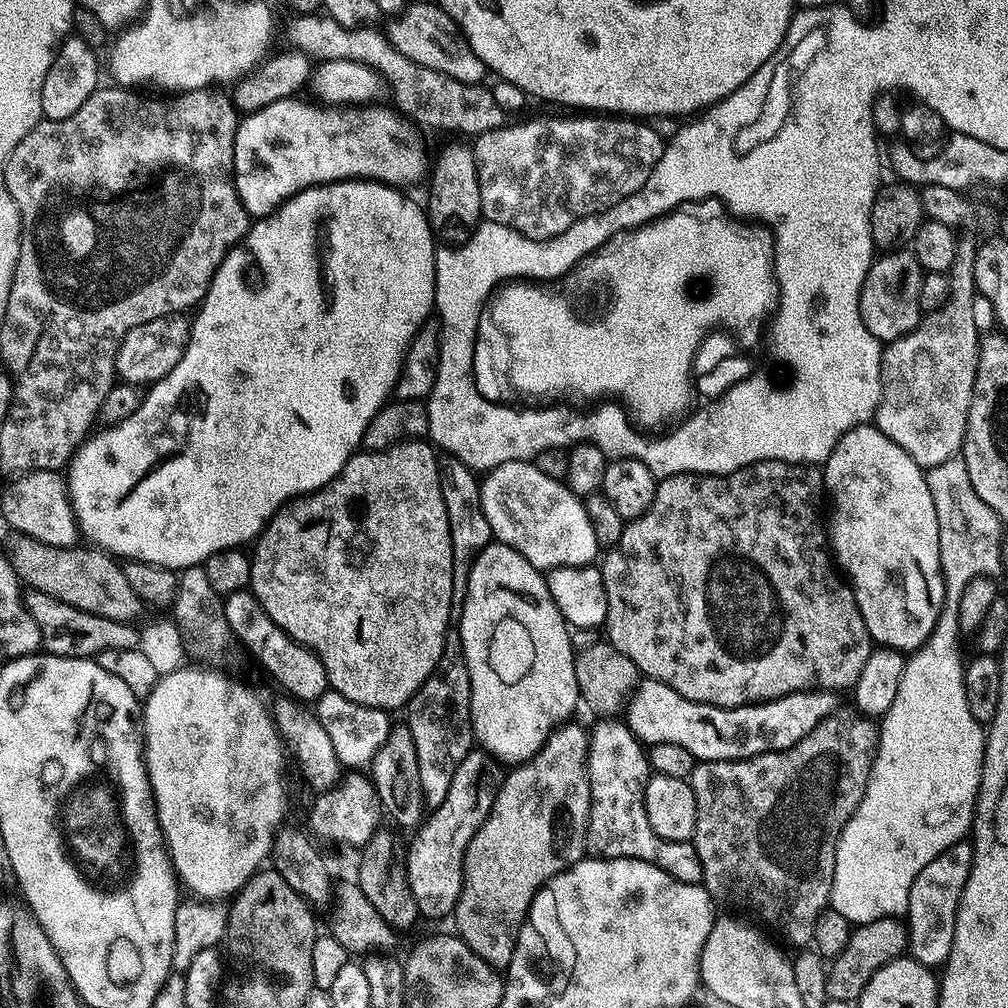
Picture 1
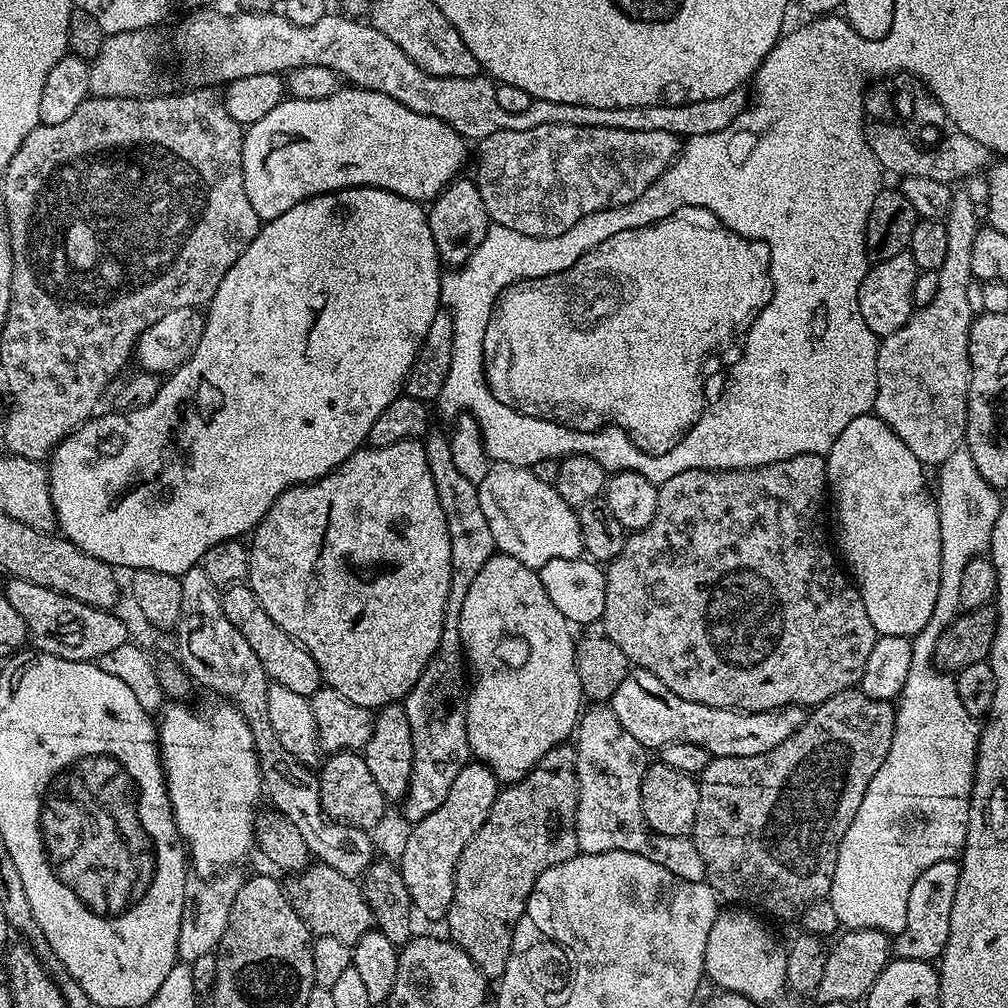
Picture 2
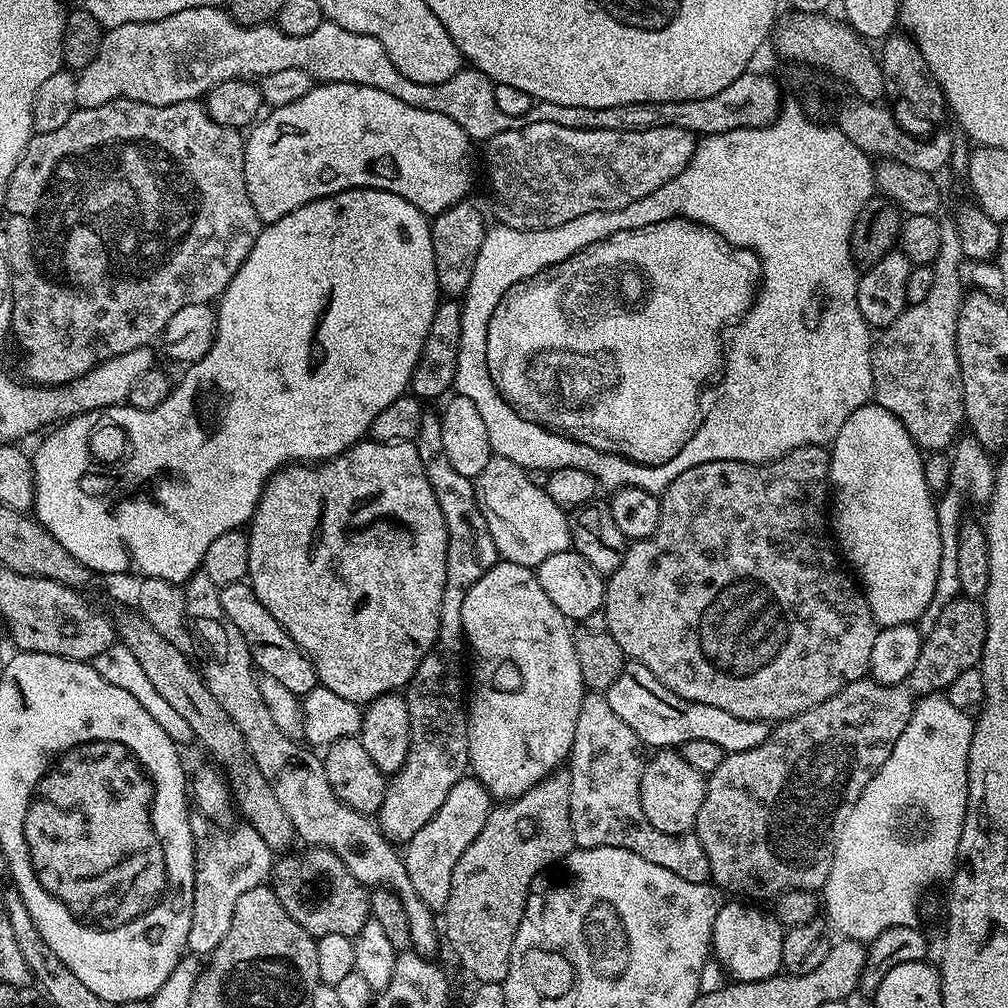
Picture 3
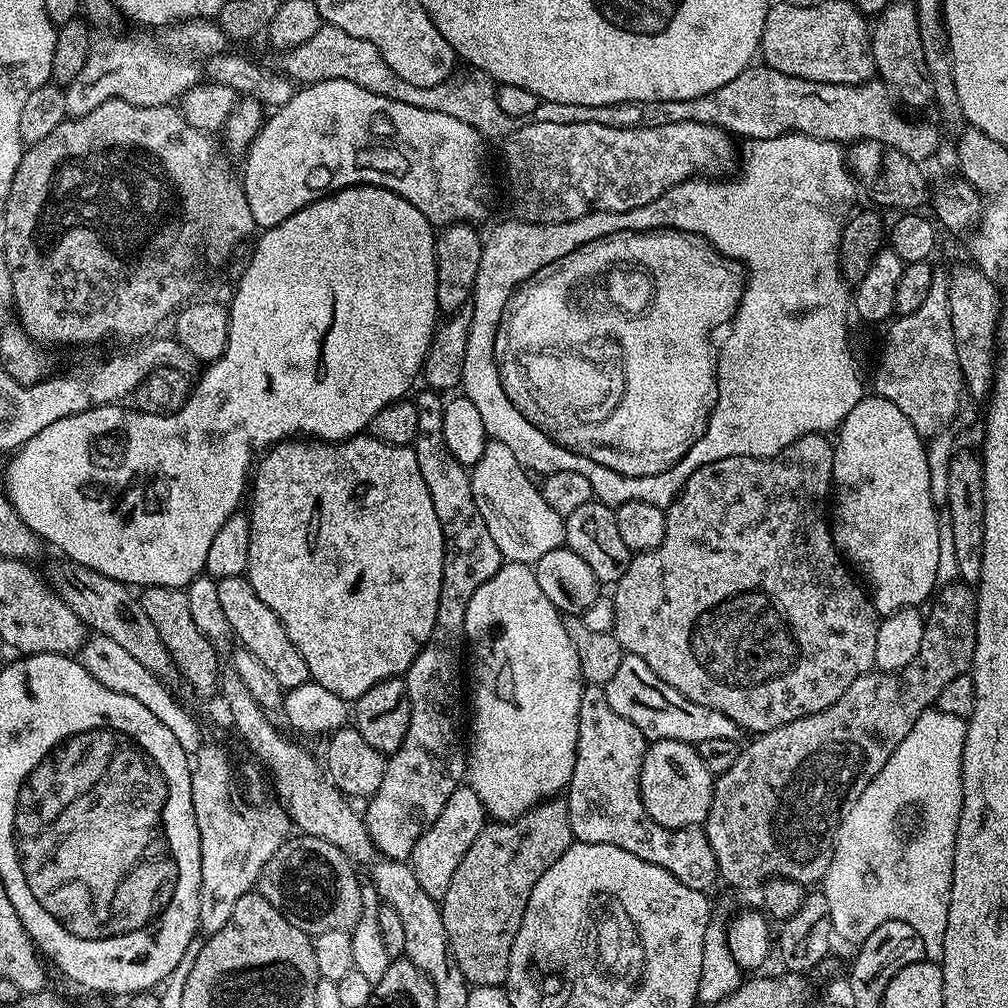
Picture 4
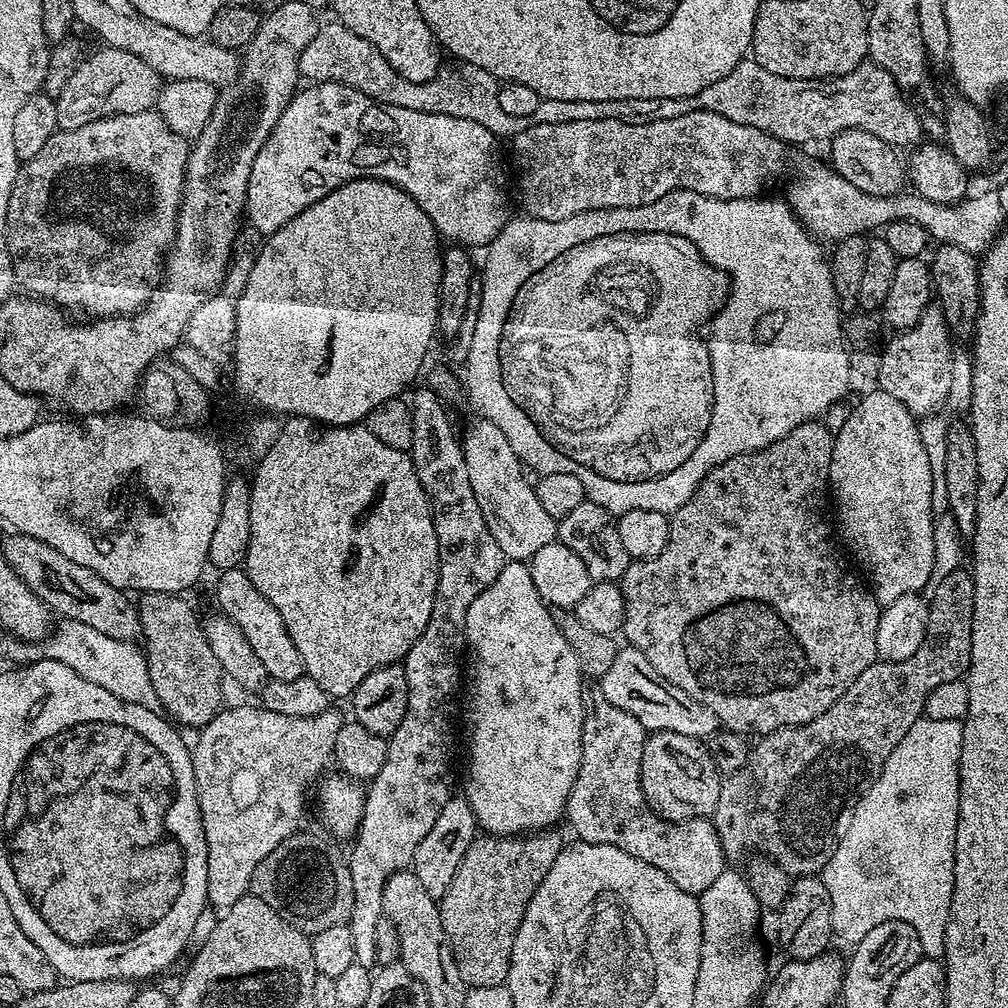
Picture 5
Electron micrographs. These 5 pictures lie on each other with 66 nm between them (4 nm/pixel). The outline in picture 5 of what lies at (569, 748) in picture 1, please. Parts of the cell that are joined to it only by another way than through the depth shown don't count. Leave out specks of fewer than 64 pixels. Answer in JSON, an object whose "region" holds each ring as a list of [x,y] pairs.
{"region":[[[541,830],[522,836],[480,834],[474,842],[470,842],[470,850],[466,850],[462,862],[458,865],[458,871],[454,873],[454,879],[450,881],[450,887],[438,902],[442,930],[446,930],[446,938],[450,938],[458,974],[462,974],[462,982],[469,989],[498,986],[507,981],[514,938],[518,934],[518,926],[522,926],[526,906],[530,906],[534,890],[542,886],[542,878],[550,874],[550,866],[554,866],[554,858],[558,858],[564,846],[565,841],[560,840],[556,830]]]}

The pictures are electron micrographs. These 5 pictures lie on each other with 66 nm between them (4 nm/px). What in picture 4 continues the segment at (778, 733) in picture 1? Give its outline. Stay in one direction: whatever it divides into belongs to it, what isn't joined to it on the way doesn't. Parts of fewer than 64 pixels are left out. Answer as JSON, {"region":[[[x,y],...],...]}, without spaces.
{"region":[[[625,655],[618,665],[614,678],[603,685],[606,698],[610,698],[610,706],[616,713],[622,714],[629,722],[634,722],[638,730],[642,730],[644,739],[653,740],[681,740],[687,744],[710,742],[714,738],[730,738],[739,741],[742,736],[741,728],[726,714],[718,710],[710,710],[706,706],[698,706],[698,702],[690,702],[674,686],[662,682],[646,662],[637,656]]]}

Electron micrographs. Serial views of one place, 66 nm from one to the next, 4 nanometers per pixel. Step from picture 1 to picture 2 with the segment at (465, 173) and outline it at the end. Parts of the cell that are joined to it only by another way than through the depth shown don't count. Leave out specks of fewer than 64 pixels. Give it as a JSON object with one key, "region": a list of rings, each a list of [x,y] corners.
{"region":[[[457,178],[446,185],[427,209],[428,225],[434,238],[436,255],[439,256],[441,265],[452,270],[459,270],[470,258],[470,254],[474,254],[474,250],[482,246],[482,238],[486,238],[490,227],[486,202],[482,202],[482,194],[475,179],[464,179]]]}

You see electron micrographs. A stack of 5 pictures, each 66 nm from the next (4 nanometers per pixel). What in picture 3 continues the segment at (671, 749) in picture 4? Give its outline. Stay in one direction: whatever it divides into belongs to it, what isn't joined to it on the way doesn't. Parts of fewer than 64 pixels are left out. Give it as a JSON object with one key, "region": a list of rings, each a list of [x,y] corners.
{"region":[[[656,750],[647,757],[640,775],[640,797],[642,798],[642,814],[654,826],[654,830],[662,830],[662,834],[680,836],[684,832],[692,832],[696,826],[696,815],[702,810],[702,798],[706,794],[706,777],[676,750]]]}

